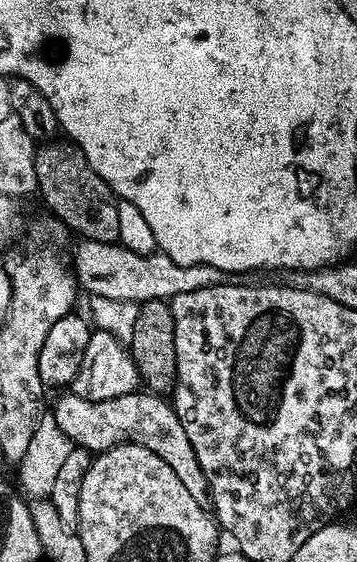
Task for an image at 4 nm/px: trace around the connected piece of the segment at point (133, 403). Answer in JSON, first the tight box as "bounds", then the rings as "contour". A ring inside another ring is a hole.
{"bounds":[51,392,209,503],"contour":[[[72,392],[62,394],[65,395],[54,404],[51,417],[74,447],[100,452],[125,442],[134,442],[143,448],[151,448],[151,452],[155,452],[155,456],[164,460],[171,467],[171,472],[183,480],[187,492],[191,492],[197,502],[204,503],[209,498],[209,485],[205,473],[199,468],[199,460],[195,460],[195,448],[191,448],[191,440],[187,440],[187,432],[183,432],[177,413],[162,395],[134,392],[127,396],[115,396],[115,400],[88,402]]]}

